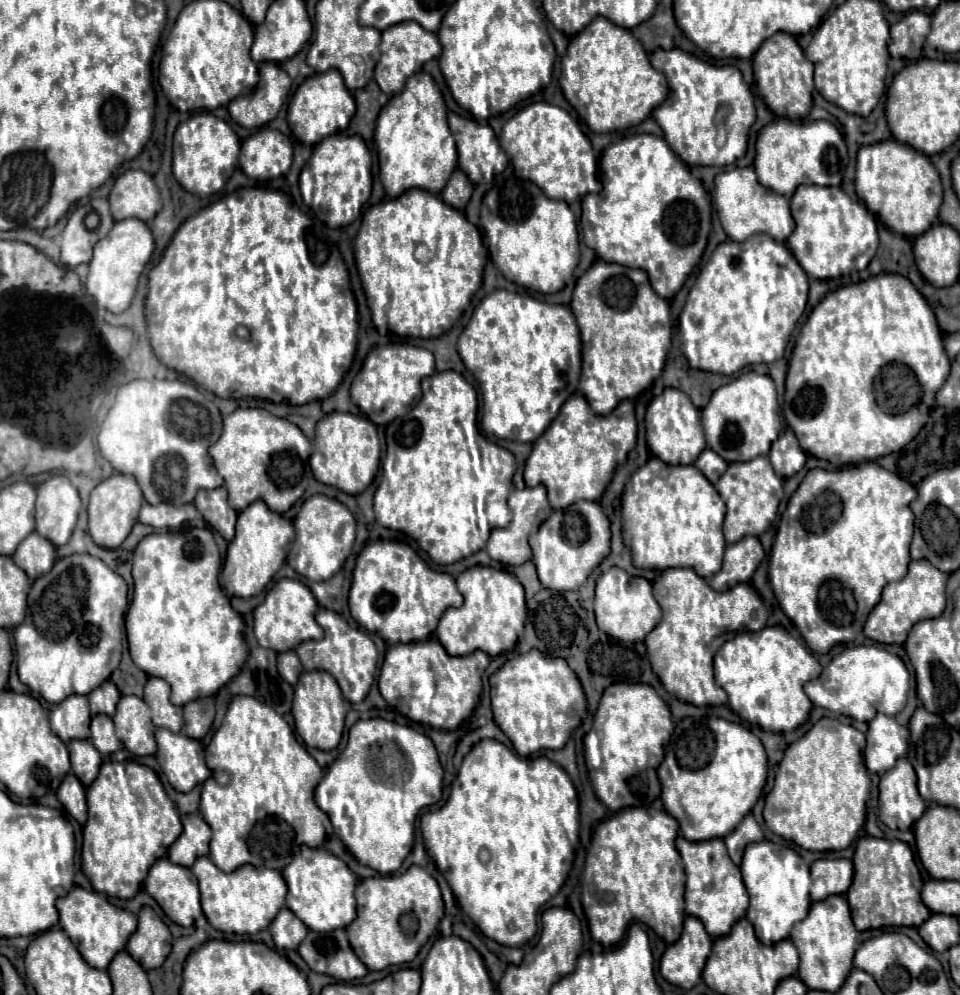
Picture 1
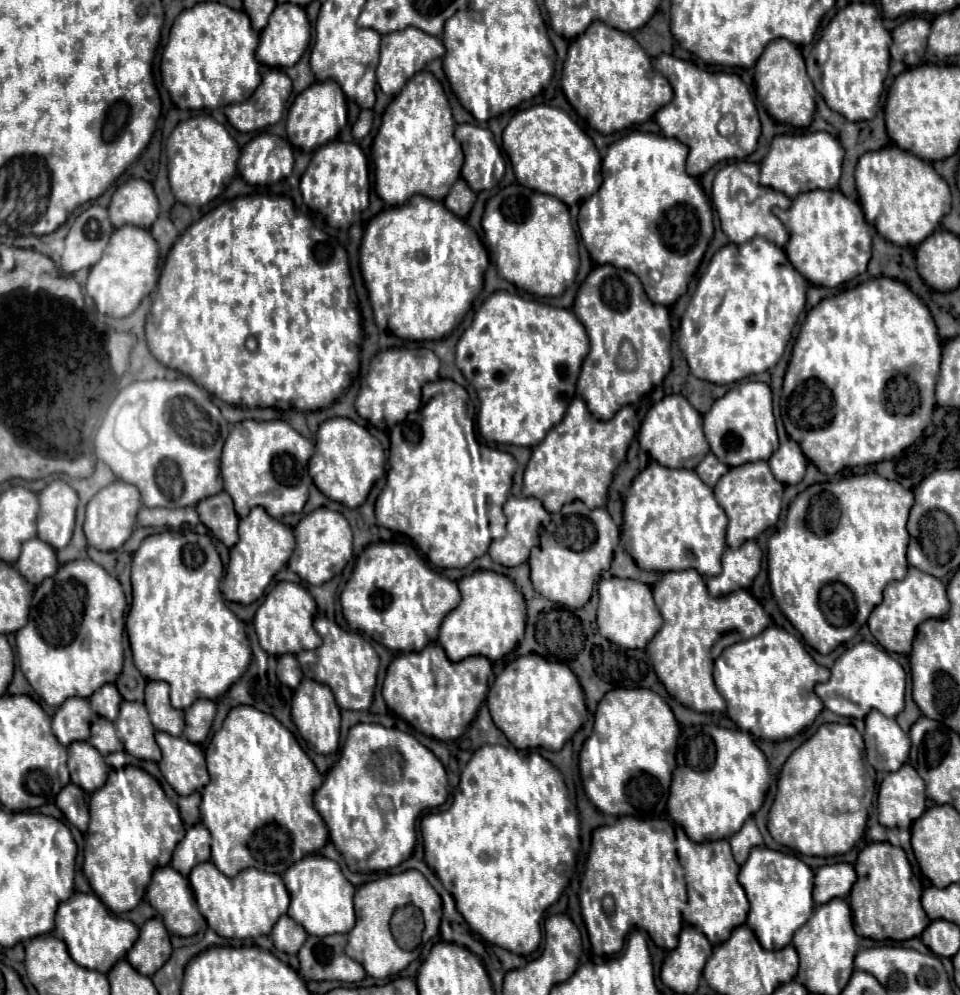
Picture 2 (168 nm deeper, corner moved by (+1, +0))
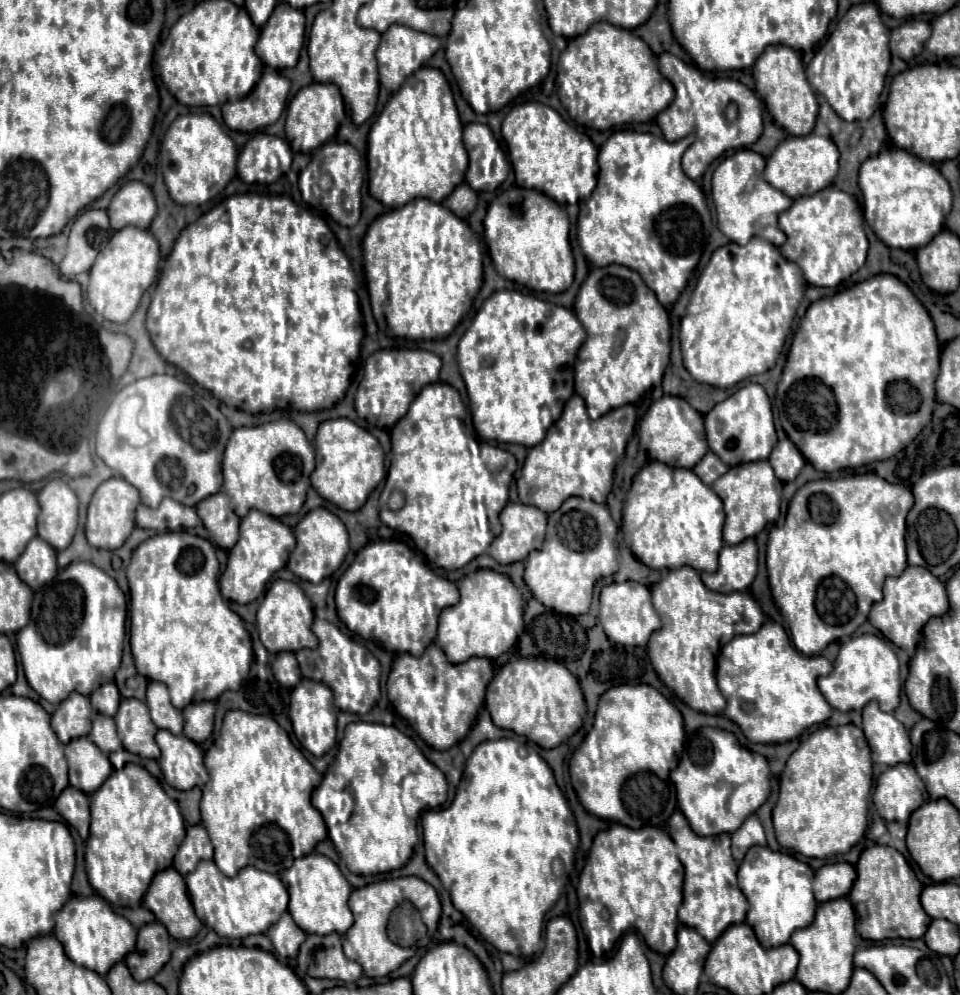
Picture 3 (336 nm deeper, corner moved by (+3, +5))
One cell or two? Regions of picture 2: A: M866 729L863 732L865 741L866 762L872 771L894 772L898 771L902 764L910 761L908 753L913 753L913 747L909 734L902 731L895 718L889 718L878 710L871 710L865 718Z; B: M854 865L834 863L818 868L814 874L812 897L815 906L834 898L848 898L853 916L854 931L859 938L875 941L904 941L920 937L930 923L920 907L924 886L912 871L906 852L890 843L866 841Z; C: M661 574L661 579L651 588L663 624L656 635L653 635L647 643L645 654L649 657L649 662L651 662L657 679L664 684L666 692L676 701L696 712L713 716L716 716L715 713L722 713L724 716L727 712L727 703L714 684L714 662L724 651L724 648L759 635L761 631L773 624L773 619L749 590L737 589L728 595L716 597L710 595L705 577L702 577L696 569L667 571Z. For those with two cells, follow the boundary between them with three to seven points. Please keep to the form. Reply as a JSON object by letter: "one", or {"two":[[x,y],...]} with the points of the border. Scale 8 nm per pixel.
{"A":"one","B":{"two":[[853,865],[856,879],[848,892],[848,897]]},"C":"one"}

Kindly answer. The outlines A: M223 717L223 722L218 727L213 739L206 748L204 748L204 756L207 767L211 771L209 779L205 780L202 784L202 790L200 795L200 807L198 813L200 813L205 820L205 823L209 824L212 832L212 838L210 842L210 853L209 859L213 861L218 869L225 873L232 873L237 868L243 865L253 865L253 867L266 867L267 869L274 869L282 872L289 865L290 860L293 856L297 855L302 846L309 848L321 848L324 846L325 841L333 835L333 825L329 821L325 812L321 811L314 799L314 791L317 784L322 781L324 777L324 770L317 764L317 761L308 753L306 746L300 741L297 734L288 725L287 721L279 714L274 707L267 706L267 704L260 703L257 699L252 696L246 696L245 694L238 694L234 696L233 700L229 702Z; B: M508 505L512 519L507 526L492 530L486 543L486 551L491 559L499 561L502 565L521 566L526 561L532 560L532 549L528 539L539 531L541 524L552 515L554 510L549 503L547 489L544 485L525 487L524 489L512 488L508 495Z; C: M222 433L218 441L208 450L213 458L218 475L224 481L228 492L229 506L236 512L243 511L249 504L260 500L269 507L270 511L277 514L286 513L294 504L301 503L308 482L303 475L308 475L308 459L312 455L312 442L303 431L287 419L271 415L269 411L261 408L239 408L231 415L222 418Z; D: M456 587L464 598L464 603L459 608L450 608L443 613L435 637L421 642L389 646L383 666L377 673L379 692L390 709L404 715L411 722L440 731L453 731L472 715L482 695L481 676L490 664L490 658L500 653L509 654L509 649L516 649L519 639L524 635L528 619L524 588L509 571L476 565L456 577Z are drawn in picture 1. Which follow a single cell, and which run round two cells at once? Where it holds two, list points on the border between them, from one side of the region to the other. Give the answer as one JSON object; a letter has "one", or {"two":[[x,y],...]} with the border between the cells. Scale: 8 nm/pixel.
{"A":"one","B":"one","C":"one","D":{"two":[[435,636],[449,654],[466,655],[474,650],[482,650],[489,658]]}}

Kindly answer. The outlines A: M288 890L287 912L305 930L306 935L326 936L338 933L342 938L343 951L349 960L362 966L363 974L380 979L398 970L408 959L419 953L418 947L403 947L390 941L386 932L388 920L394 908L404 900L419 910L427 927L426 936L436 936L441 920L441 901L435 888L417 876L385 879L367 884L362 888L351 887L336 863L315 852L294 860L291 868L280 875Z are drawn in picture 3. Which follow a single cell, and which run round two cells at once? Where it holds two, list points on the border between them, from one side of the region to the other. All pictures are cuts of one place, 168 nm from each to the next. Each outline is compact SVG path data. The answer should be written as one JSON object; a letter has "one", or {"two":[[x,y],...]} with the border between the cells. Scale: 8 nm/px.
{"A":{"two":[[352,888],[348,897],[348,907],[352,914],[352,923],[345,931],[343,938]]}}

